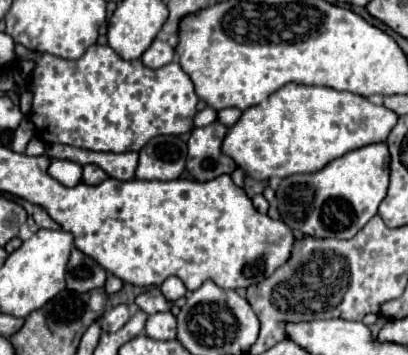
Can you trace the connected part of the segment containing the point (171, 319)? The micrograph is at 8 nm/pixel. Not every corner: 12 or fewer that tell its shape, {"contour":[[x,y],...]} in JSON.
{"contour":[[154,313],[146,321],[152,339],[176,339],[176,317]]}

